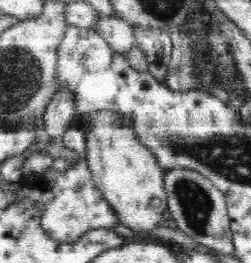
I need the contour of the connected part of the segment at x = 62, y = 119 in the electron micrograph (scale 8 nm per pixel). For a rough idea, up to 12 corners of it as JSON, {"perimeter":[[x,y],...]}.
{"perimeter":[[65,89],[44,109],[43,129],[51,139],[74,124],[71,97]]}

